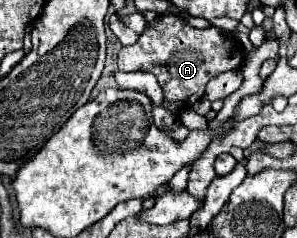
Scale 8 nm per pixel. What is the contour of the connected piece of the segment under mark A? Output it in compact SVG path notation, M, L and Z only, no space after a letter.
M162 16L158 22L150 24L142 32L136 44L124 46L118 52L120 70L152 72L164 90L164 102L180 108L190 108L198 98L204 96L208 80L212 80L220 72L240 68L242 60L244 60L244 48L236 38L232 40L214 26L206 30L192 28L176 16Z

